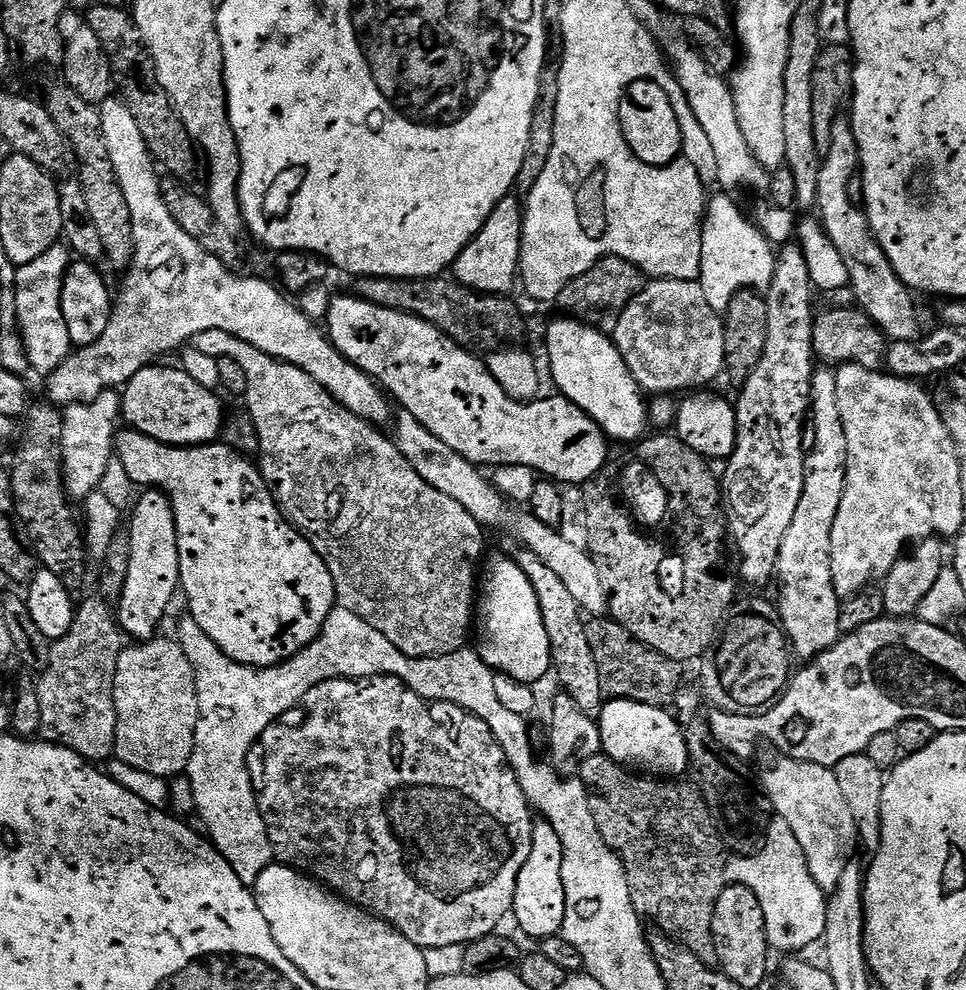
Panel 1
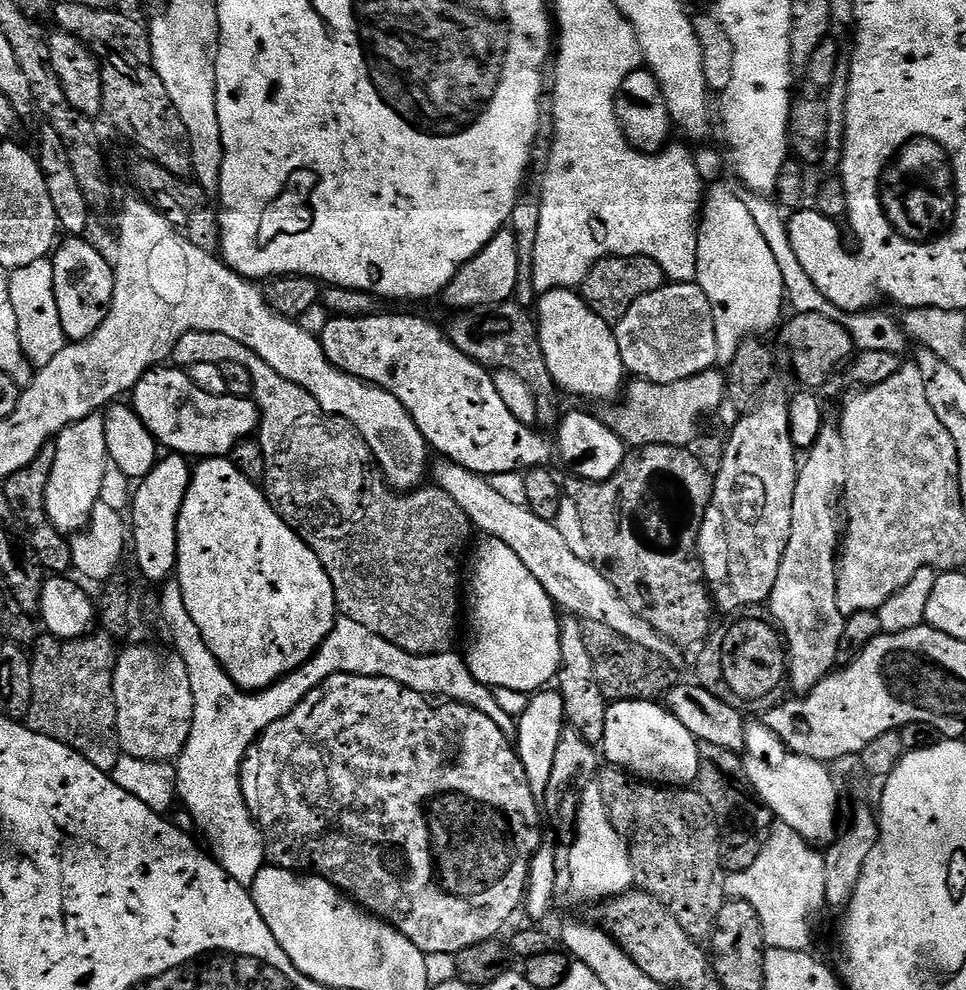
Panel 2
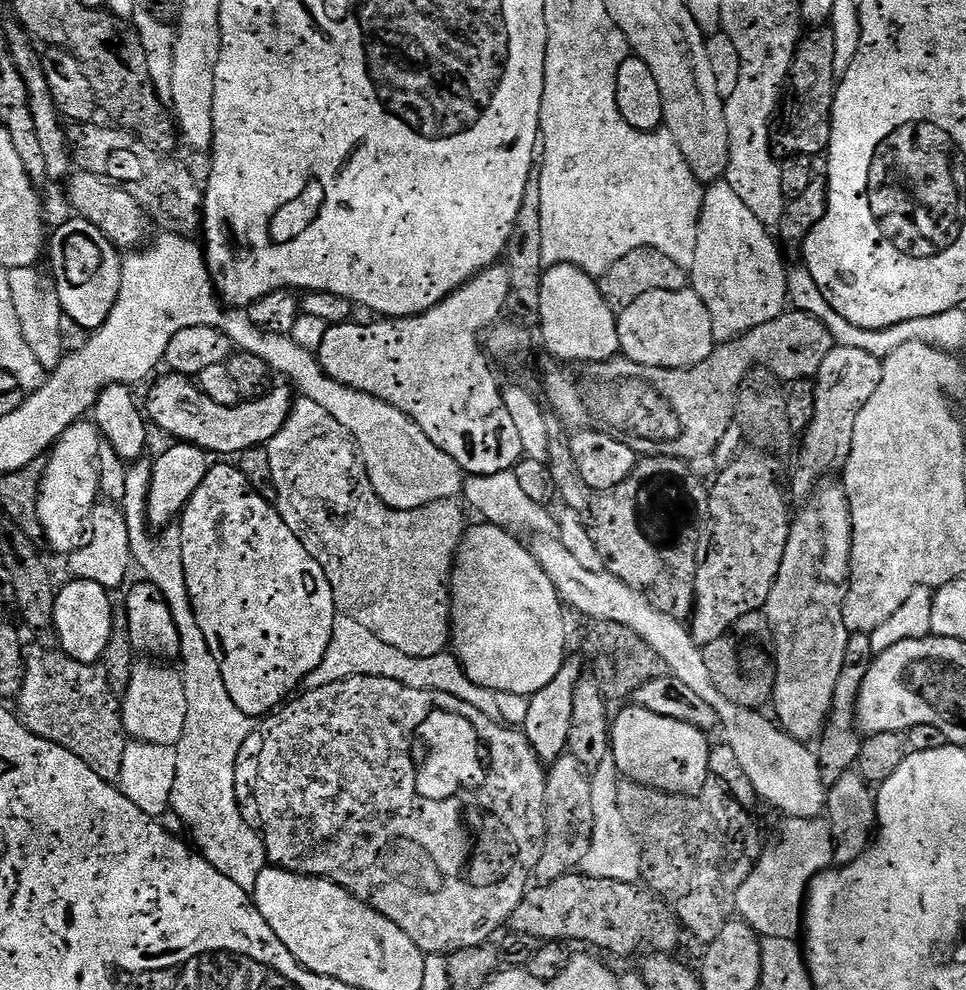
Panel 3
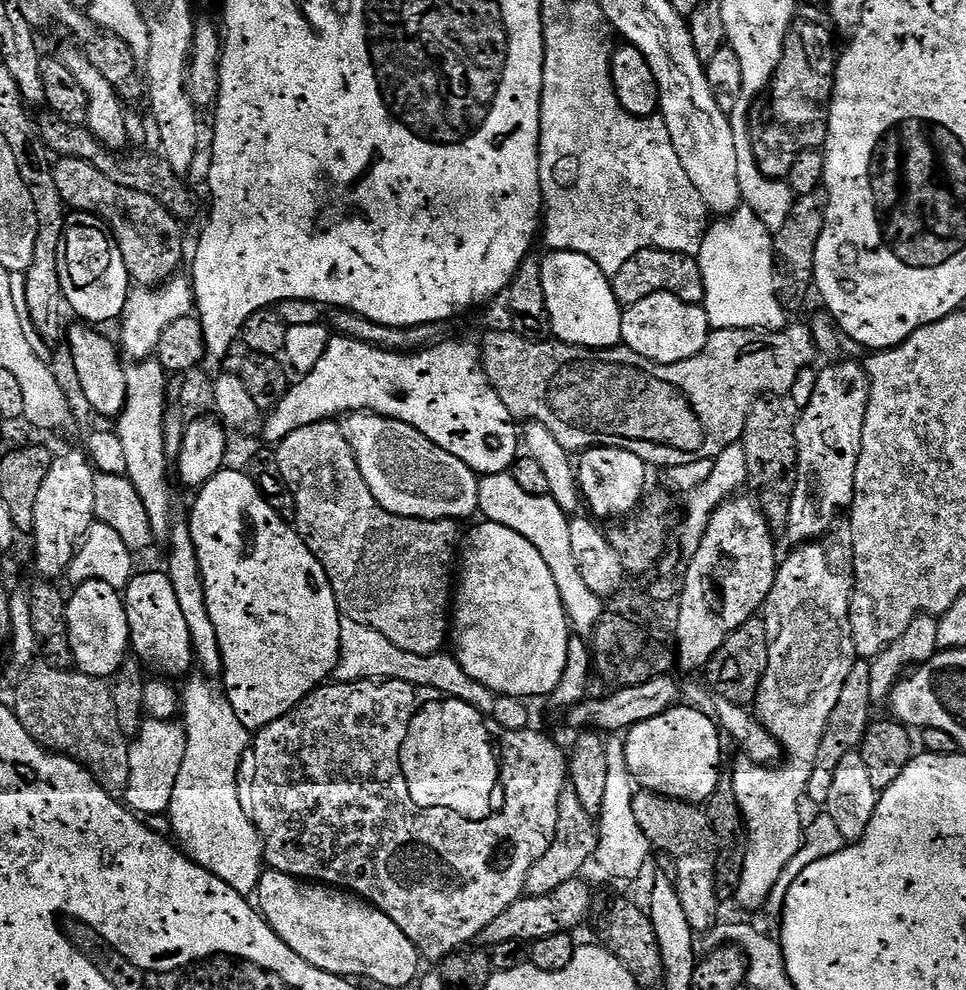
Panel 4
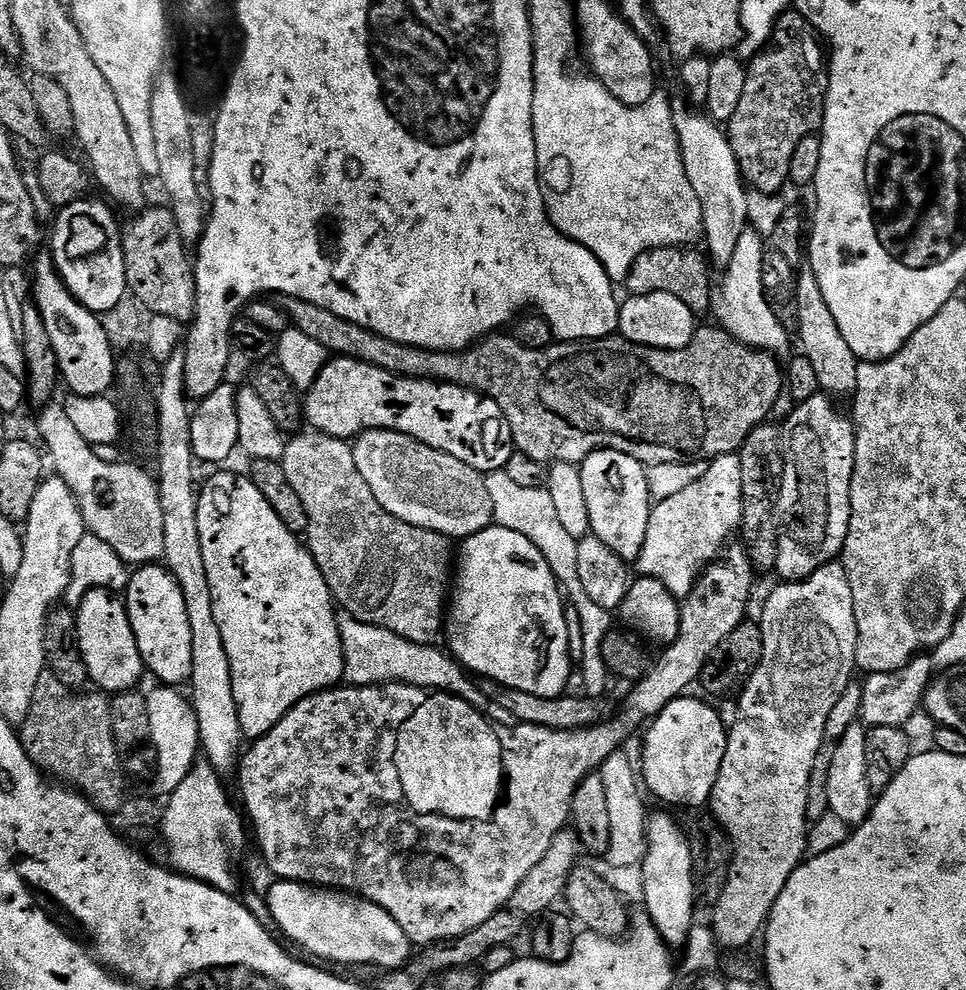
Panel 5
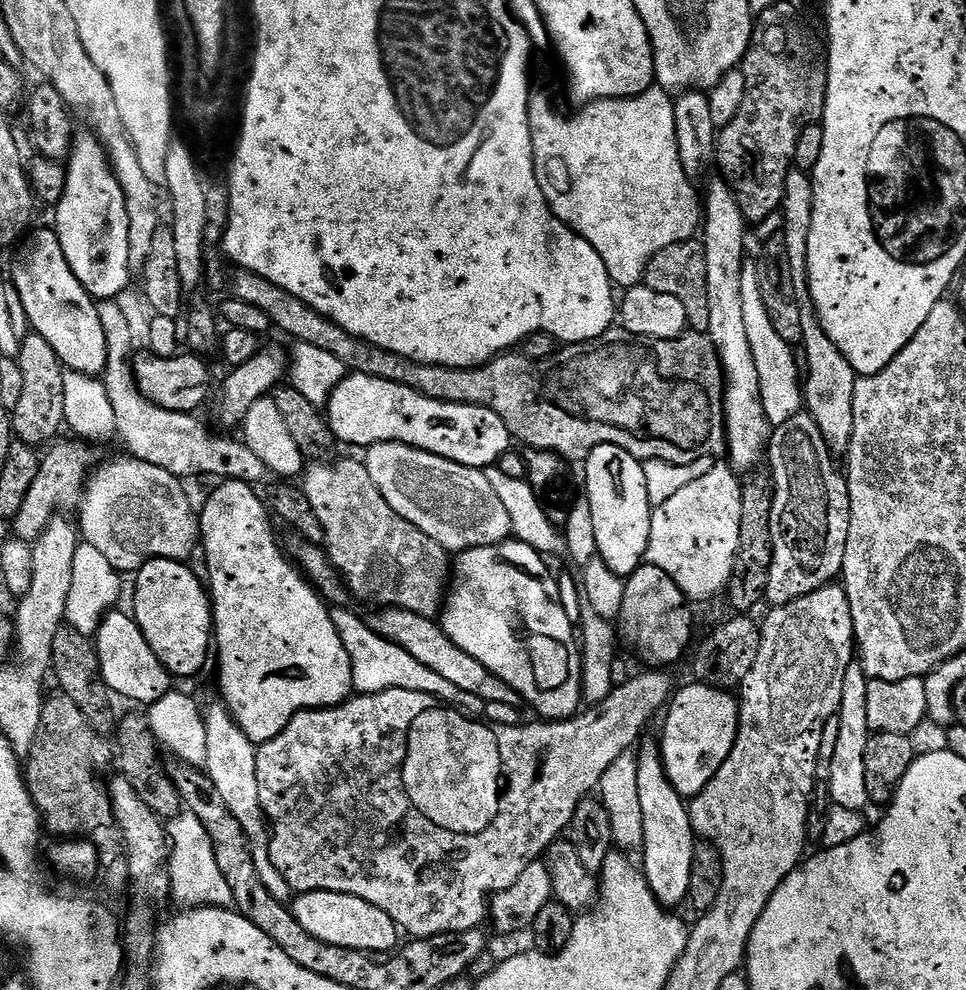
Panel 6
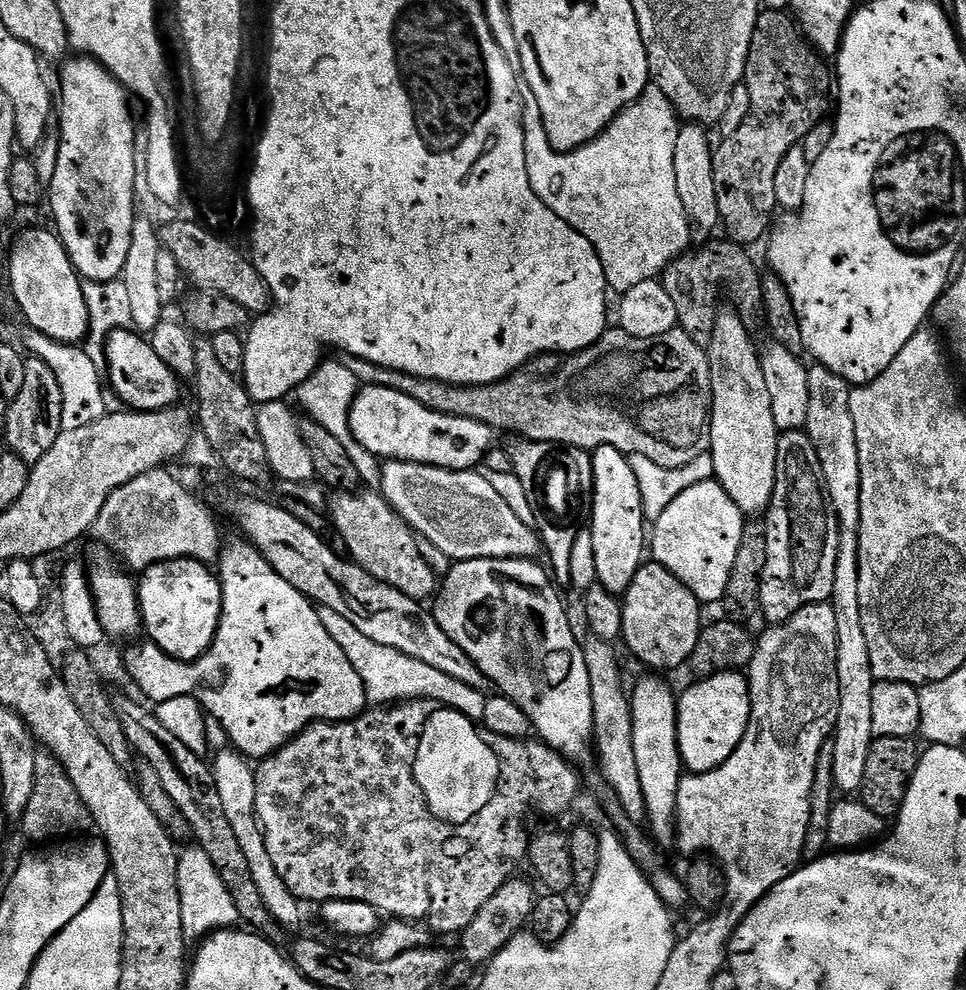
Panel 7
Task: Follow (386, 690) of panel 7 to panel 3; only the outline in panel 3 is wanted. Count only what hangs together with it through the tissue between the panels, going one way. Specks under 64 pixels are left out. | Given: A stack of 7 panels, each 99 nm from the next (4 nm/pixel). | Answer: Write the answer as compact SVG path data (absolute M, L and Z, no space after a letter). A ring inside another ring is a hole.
M337 615L332 631L332 641L326 650L326 658L304 680L305 689L330 686L339 680L351 676L377 676L390 678L394 682L402 682L402 686L410 686L414 690L430 690L450 694L478 710L495 714L498 710L498 698L495 692L478 686L465 674L464 668L455 655L447 651L438 653L434 658L410 658L410 654L402 654L402 650L394 650L394 646L386 646L382 638L374 638L370 630L358 626L354 618Z

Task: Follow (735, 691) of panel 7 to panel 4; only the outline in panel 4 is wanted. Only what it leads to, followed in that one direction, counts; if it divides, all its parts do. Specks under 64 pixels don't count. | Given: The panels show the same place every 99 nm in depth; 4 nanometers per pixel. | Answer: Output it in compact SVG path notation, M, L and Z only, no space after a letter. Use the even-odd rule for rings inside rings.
M677 706L667 708L658 718L638 722L628 729L623 737L622 750L626 754L626 766L633 781L641 789L656 792L660 796L669 796L672 800L685 800L687 804L703 805L716 789L721 787L720 780L720 736L721 729L711 715L699 712L696 708Z

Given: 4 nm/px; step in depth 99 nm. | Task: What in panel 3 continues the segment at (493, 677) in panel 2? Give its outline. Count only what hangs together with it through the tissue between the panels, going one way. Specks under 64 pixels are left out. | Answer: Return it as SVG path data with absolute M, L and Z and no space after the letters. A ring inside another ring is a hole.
M476 522L467 529L460 543L460 549L456 551L456 564L452 568L452 638L450 641L451 651L454 653L464 672L478 686L488 688L491 692L509 692L510 694L522 694L526 697L535 695L559 672L566 657L564 650L564 612L562 607L562 597L556 593L554 582L542 570L542 566L534 558L531 547L527 543L519 544L515 540L513 533L507 528L500 527L499 524L487 522Z

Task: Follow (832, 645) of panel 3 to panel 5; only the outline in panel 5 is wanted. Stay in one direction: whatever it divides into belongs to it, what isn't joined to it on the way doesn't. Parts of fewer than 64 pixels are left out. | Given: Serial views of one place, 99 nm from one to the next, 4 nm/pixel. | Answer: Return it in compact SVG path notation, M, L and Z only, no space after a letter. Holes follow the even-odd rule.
M833 562L814 570L804 580L794 580L791 582L777 583L777 588L764 600L764 609L760 612L758 623L762 634L762 658L758 666L752 672L752 676L739 693L740 709L736 712L736 721L731 721L728 728L728 745L726 754L722 758L722 766L718 770L718 778L712 787L712 799L710 809L716 815L715 823L724 829L728 835L729 842L732 843L734 853L732 863L728 866L728 881L722 890L720 899L715 901L712 912L710 927L716 936L716 942L724 950L744 950L744 947L752 939L761 935L762 929L768 923L768 915L772 913L774 902L778 894L790 882L790 874L805 859L808 852L808 830L810 821L808 819L808 789L814 784L814 758L818 758L818 750L822 746L824 731L826 730L826 718L830 718L830 709L842 698L842 694L853 683L852 672L857 671L856 667L856 647L858 646L858 622L854 618L854 594L850 594L850 578L846 578L846 570L843 563Z

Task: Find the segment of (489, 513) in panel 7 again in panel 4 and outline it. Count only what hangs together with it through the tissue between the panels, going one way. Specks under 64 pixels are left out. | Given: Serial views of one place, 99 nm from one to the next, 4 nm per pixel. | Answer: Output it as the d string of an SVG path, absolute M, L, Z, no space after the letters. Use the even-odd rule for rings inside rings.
M349 412L339 425L346 442L356 451L356 461L366 486L370 486L370 494L390 514L457 522L477 515L481 477L454 454L446 454L442 446L434 446L414 426L372 412Z

